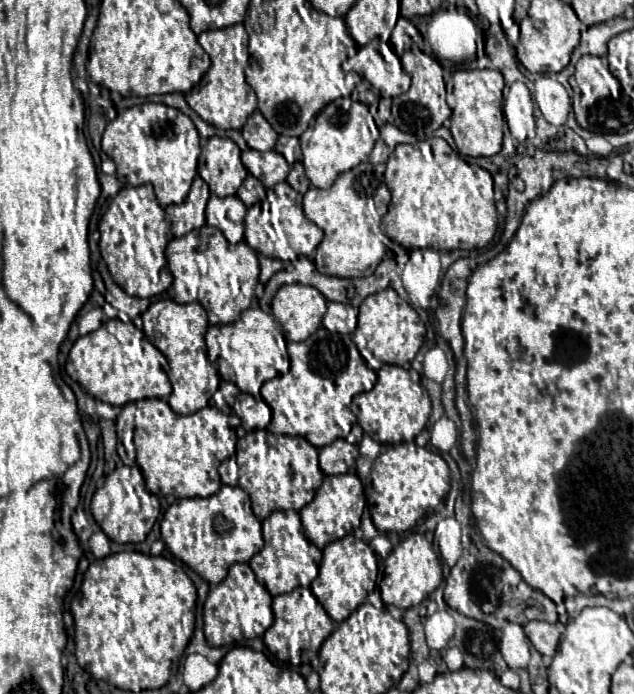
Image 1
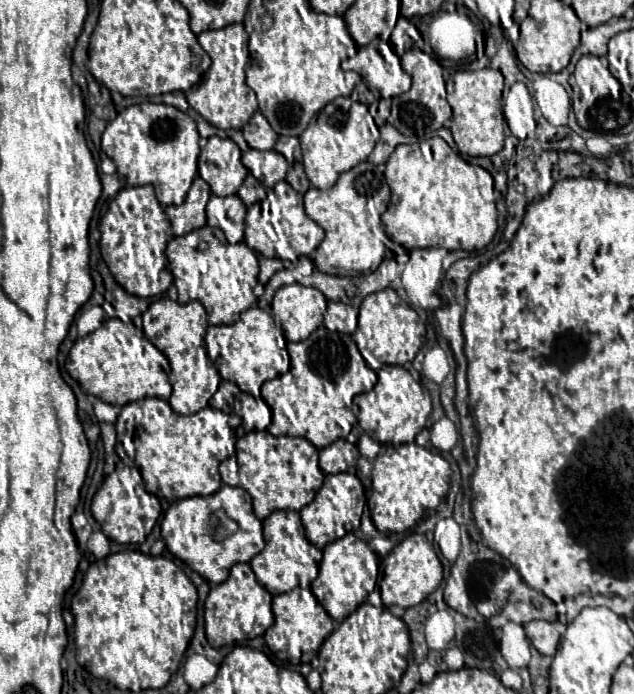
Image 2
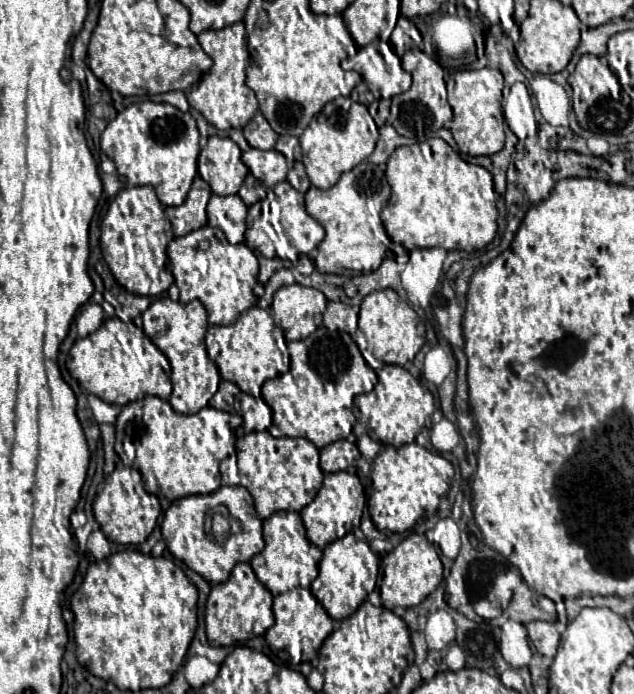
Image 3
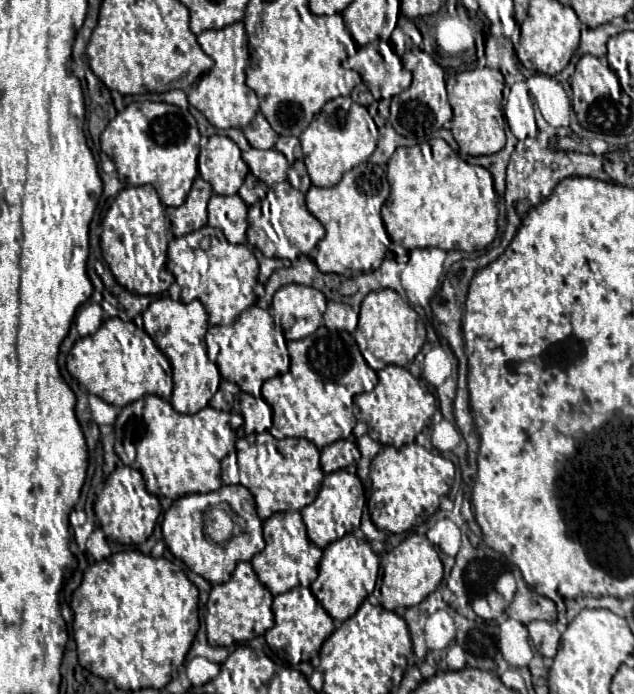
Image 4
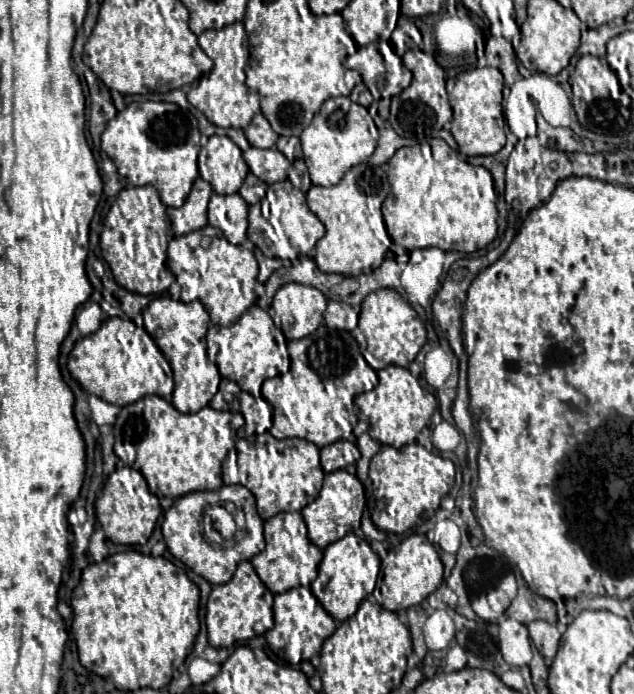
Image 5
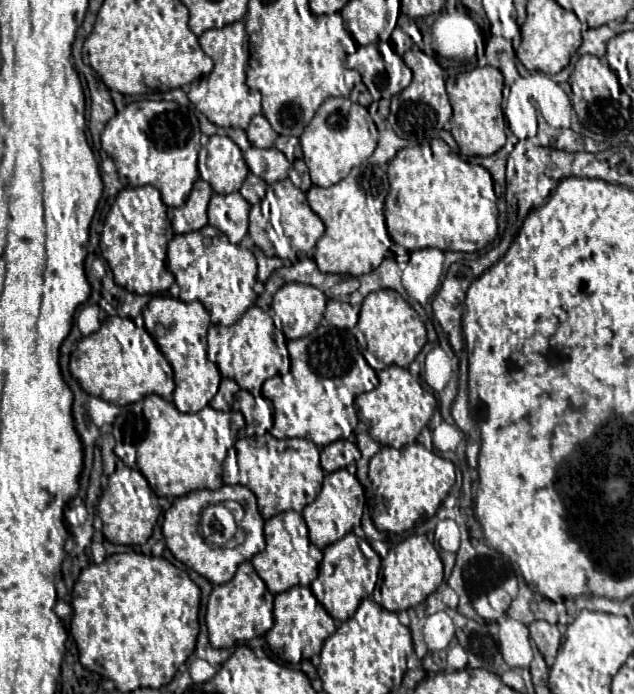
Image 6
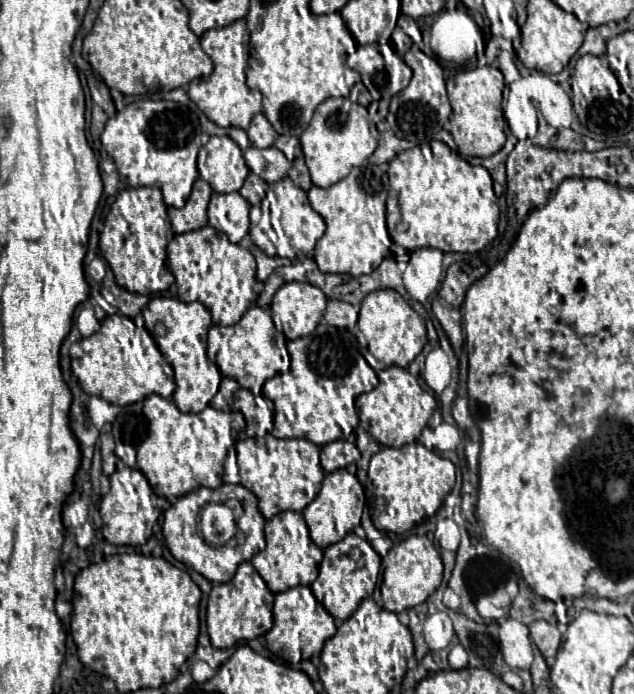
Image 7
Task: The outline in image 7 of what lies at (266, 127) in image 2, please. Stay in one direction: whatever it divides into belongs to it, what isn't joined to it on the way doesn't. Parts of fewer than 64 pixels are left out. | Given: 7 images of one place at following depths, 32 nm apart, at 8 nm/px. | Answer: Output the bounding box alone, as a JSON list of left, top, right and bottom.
[248,112,276,148]

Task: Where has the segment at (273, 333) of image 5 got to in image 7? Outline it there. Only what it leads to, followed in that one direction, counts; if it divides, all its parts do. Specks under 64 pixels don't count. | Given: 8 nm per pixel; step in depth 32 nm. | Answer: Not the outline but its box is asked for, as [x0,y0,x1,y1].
[207,306,290,394]

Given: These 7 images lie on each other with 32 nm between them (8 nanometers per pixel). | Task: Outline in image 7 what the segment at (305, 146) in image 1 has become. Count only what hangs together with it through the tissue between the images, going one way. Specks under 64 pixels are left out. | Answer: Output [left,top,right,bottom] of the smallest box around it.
[300,100,379,188]

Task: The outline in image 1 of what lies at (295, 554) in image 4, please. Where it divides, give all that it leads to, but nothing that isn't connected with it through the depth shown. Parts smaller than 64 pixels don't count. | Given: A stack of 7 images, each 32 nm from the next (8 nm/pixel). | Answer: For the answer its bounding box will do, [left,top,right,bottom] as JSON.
[250,510,322,596]

